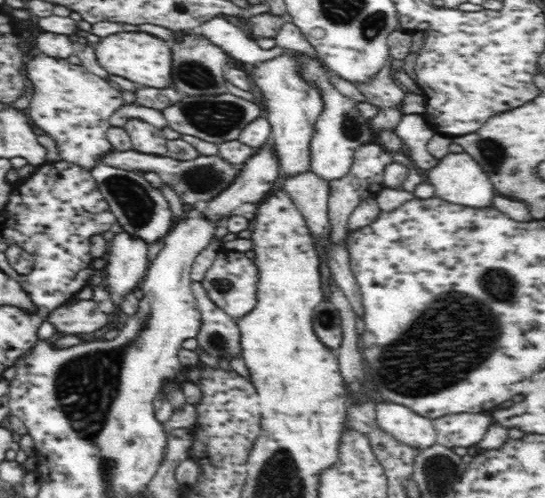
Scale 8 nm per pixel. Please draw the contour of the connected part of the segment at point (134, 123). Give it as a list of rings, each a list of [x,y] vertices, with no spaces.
[[[131,117],[123,129],[129,133],[133,149],[156,155],[166,154],[167,138],[163,130],[155,129],[145,119]]]

